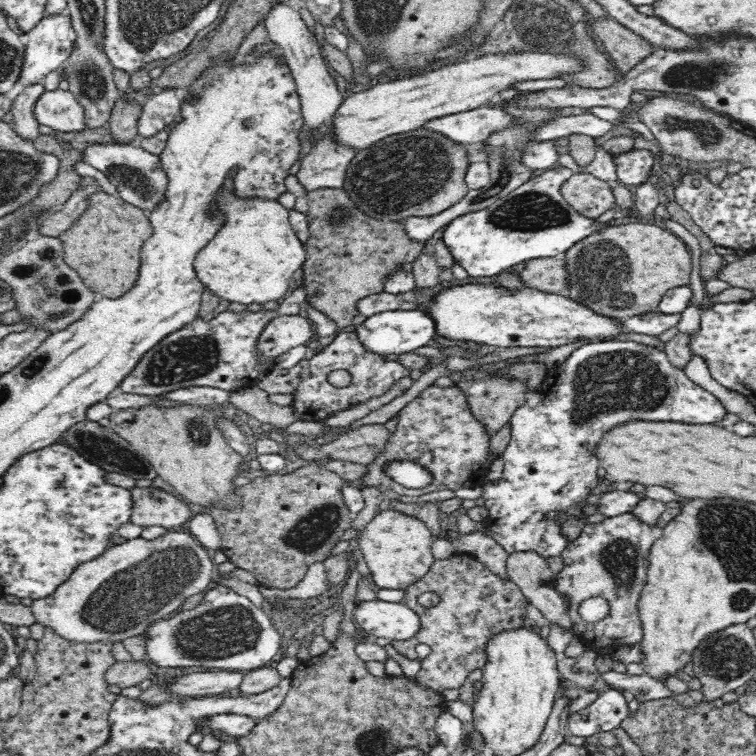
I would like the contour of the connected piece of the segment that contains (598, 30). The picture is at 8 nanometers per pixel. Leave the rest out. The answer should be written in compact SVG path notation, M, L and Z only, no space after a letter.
M608 16L605 21L596 21L594 34L602 40L604 48L612 57L612 62L620 72L628 72L649 58L654 48L642 36Z

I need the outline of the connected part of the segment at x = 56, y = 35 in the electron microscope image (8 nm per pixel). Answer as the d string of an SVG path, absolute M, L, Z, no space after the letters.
M68 13L62 15L43 18L37 26L28 31L24 36L26 48L24 52L24 63L22 63L19 77L17 78L15 91L40 84L50 72L54 72L63 66L71 56L72 43L76 41L77 34L72 27L72 20Z

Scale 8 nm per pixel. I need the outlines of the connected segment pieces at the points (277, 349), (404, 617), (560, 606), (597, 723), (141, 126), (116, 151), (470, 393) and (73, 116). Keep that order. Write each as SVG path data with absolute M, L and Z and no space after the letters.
M299 315L275 316L267 322L255 342L259 366L264 366L283 352L296 346L310 345L313 336L311 322Z
M368 600L360 602L352 612L356 627L368 638L390 638L390 640L406 640L413 637L420 626L416 613L402 602L384 602L384 600Z
M534 550L511 552L507 558L506 568L508 569L509 579L520 587L524 597L526 597L537 610L540 610L540 613L549 624L559 626L559 628L563 628L563 630L573 630L573 624L570 616L567 614L565 602L553 587L557 573L554 573L552 569L550 569L544 555Z
M610 687L587 706L580 715L568 717L573 736L582 738L602 731L611 731L621 726L630 716L628 702L620 687Z
M172 88L148 96L146 104L141 108L141 117L137 124L139 139L168 132L175 124L176 117L181 115L181 104L182 100L176 97Z
M88 143L84 147L84 160L100 170L116 187L117 197L149 214L166 198L168 173L162 167L157 154L152 154L135 144Z
M463 378L458 386L466 395L474 418L485 428L486 434L496 434L509 424L518 406L522 406L528 394L525 384L505 378Z
M69 90L44 91L33 103L32 112L38 125L62 132L86 129L83 106Z

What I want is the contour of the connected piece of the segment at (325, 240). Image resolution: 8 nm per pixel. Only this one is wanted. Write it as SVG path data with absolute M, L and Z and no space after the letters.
M321 188L307 193L310 238L305 245L306 262L303 270L303 285L307 302L330 317L341 330L351 329L351 320L358 314L356 302L365 296L383 291L383 280L402 262L414 262L422 248L422 242L413 242L403 233L403 222L382 222L366 216L352 204L341 188Z

